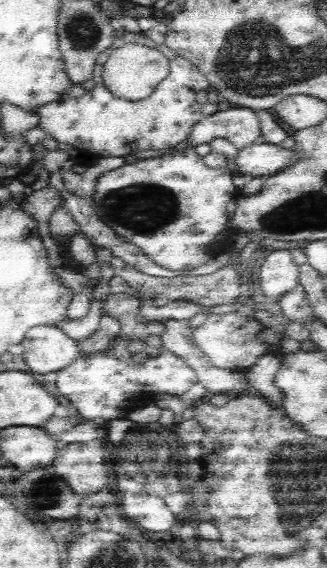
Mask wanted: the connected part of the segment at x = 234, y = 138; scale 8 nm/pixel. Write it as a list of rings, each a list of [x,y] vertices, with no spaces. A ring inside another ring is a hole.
[[[222,105],[217,112],[204,116],[187,134],[188,147],[194,149],[213,139],[229,140],[237,149],[260,140],[259,121],[254,110]]]

